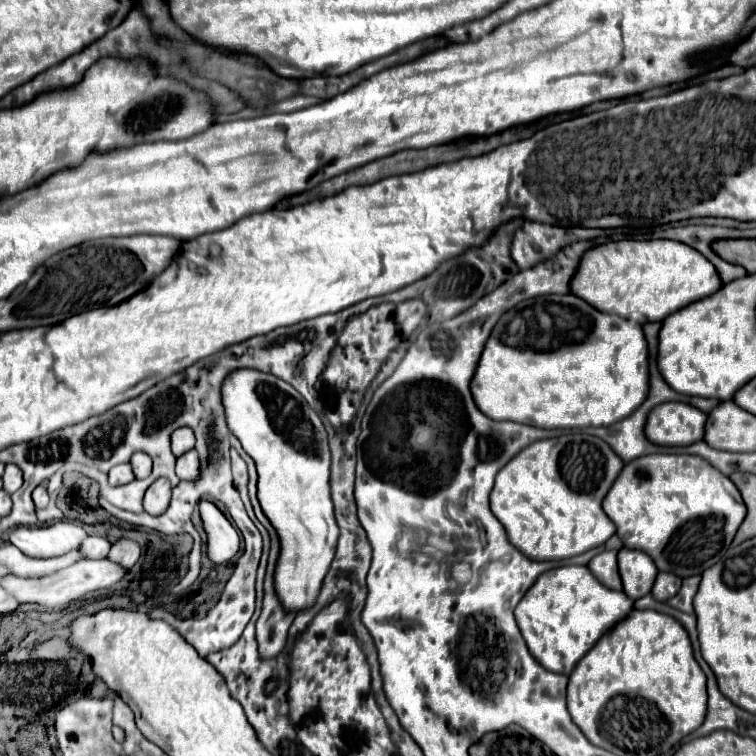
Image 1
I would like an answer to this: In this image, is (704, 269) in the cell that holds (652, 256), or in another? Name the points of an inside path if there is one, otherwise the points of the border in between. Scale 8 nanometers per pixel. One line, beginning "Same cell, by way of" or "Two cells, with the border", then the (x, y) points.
Same cell, by way of (652, 257), (677, 274)

